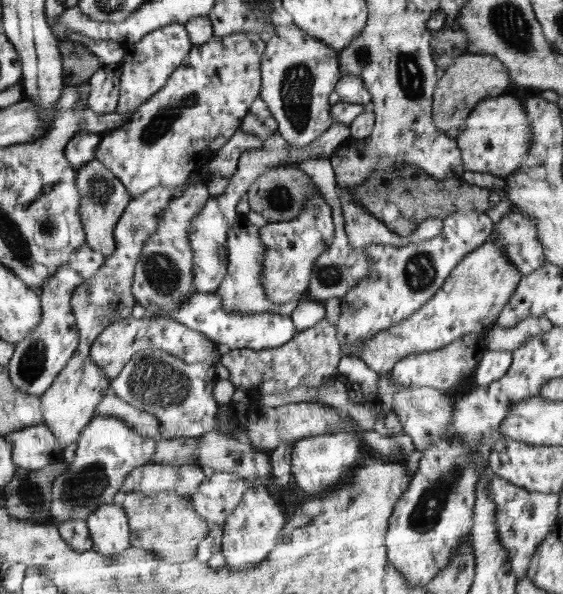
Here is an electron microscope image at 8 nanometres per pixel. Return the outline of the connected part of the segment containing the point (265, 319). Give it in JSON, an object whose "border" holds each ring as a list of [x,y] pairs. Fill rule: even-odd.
{"border":[[[195,293],[186,303],[182,303],[174,311],[160,311],[149,316],[173,318],[175,321],[190,327],[191,331],[199,331],[211,342],[218,343],[221,354],[232,349],[271,349],[291,341],[299,332],[295,330],[292,319],[284,315],[265,312],[263,314],[244,314],[243,312],[226,312],[222,306],[222,299],[217,293]]]}

